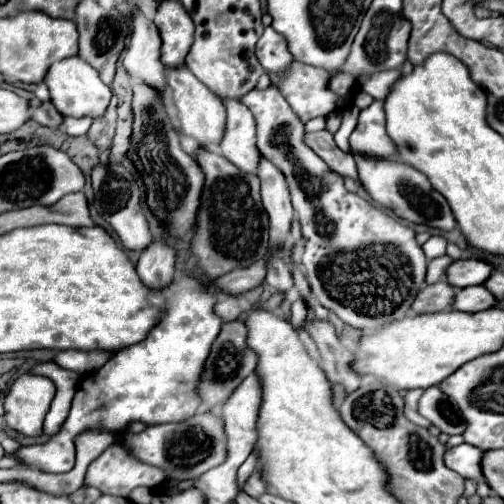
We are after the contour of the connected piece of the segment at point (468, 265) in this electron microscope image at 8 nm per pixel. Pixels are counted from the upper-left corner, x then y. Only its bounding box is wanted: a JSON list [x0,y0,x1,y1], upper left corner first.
[446,259,492,287]

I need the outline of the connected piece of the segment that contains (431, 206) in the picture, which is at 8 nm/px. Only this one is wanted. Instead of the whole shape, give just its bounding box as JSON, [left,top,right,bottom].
[354,153,456,231]

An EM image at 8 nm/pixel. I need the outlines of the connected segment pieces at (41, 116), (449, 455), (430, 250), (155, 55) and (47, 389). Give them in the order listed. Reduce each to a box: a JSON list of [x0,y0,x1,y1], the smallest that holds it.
[[32,101,62,127],[444,443,484,481],[422,235,448,259],[124,11,166,95],[4,377,56,437]]

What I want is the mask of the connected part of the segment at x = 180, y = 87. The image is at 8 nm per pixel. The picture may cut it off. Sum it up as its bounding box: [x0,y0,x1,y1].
[168,67,226,147]

